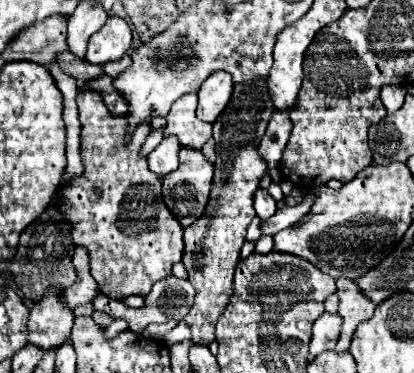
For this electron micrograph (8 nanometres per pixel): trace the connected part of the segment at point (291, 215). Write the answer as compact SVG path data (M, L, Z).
M309 192L307 198L299 206L295 206L295 208L285 206L285 208L277 210L275 216L271 216L269 220L263 220L261 222L261 234L277 234L279 230L297 224L309 212L311 202L313 202L313 192Z

